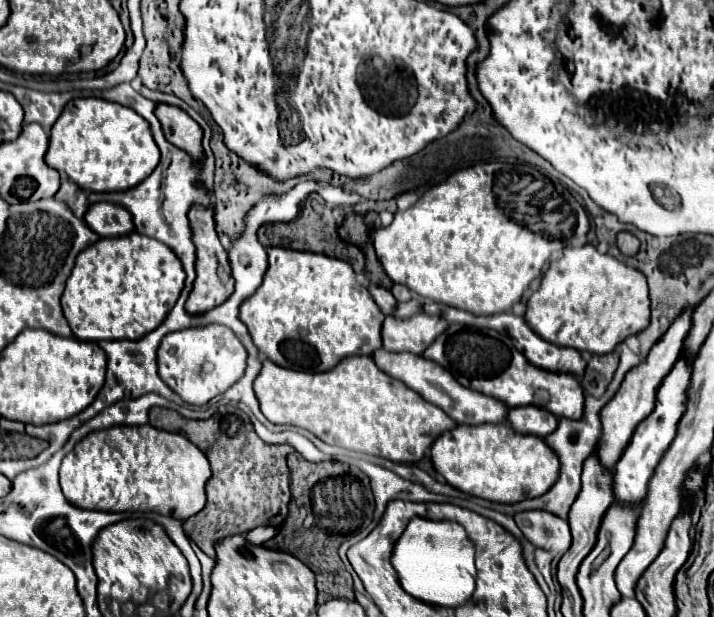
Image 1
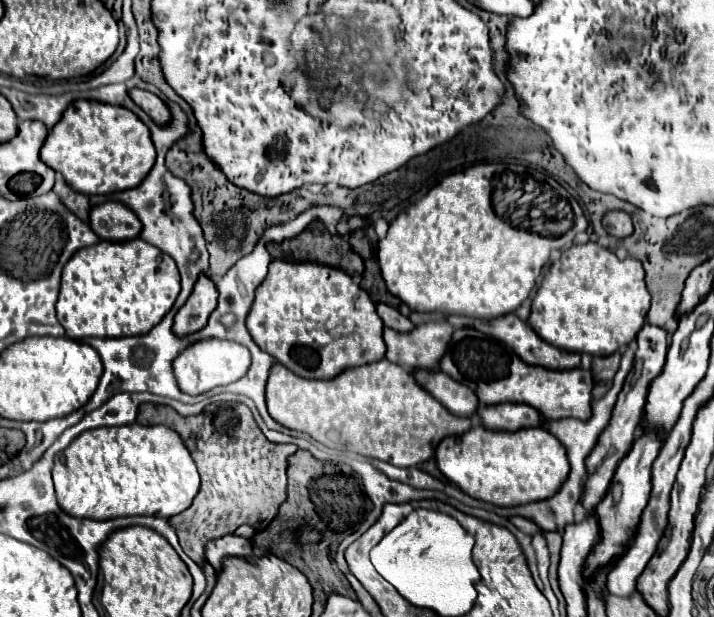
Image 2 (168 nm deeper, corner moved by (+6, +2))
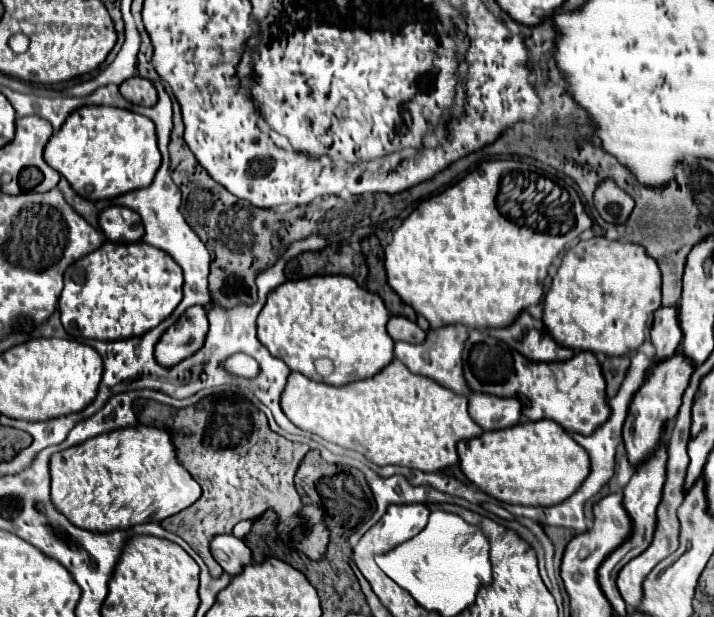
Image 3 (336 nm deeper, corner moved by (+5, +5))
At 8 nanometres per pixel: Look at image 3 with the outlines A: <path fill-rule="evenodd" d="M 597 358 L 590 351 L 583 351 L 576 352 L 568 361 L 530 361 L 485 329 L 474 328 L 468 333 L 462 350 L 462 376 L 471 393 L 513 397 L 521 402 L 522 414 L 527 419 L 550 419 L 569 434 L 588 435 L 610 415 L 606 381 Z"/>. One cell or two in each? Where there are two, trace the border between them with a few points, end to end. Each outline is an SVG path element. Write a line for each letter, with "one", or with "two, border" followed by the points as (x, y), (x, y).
A: one

